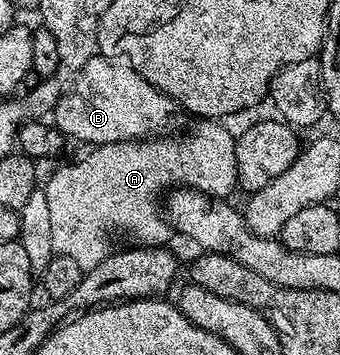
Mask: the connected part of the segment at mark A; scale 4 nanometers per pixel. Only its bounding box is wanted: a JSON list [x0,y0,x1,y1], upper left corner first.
[44,119,239,271]

